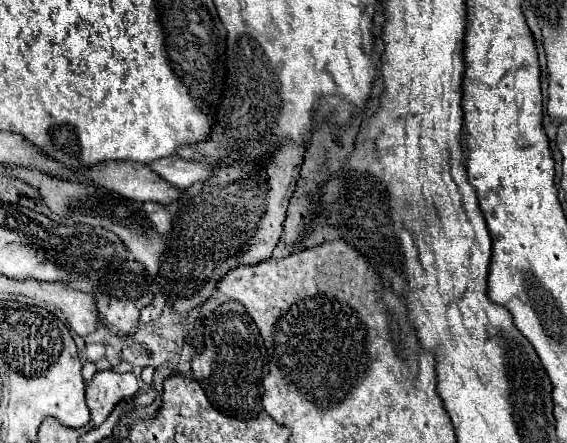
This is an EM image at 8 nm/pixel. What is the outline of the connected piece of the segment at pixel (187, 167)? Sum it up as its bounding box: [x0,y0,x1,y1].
[149,156,213,190]

